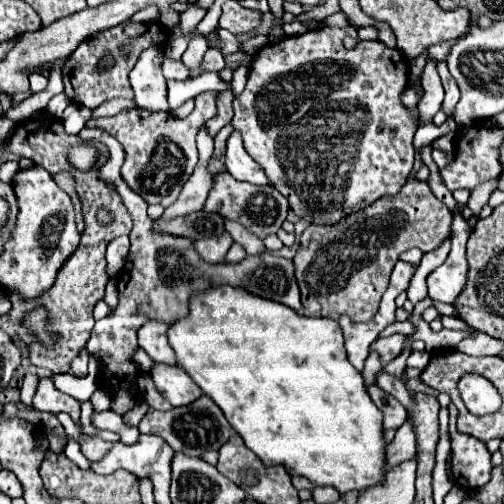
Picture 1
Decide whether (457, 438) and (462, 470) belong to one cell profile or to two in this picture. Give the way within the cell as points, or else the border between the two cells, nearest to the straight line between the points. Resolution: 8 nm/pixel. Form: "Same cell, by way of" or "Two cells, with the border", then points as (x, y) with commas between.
Same cell, by way of (460, 454)

